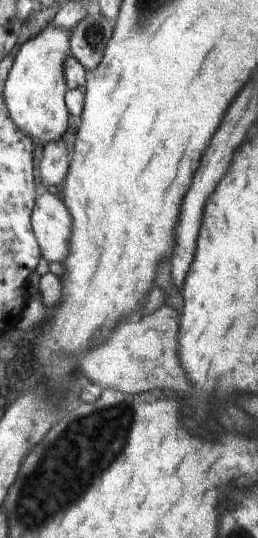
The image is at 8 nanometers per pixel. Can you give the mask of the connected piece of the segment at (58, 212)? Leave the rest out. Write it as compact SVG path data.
M47 190L35 198L31 227L41 256L48 262L62 262L68 254L70 214L62 200Z

